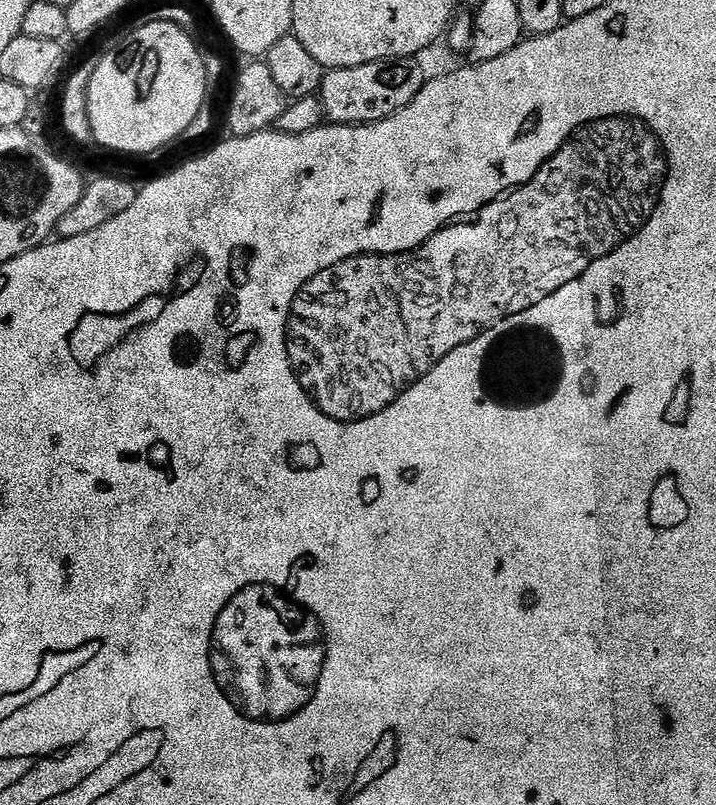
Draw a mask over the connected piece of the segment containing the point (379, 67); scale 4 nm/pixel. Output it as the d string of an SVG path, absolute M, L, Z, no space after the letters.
M416 58L403 60L379 60L362 66L333 68L325 71L324 81L320 83L319 97L324 107L324 115L334 124L373 124L375 120L386 118L407 106L424 89L426 75L420 69L421 61Z

